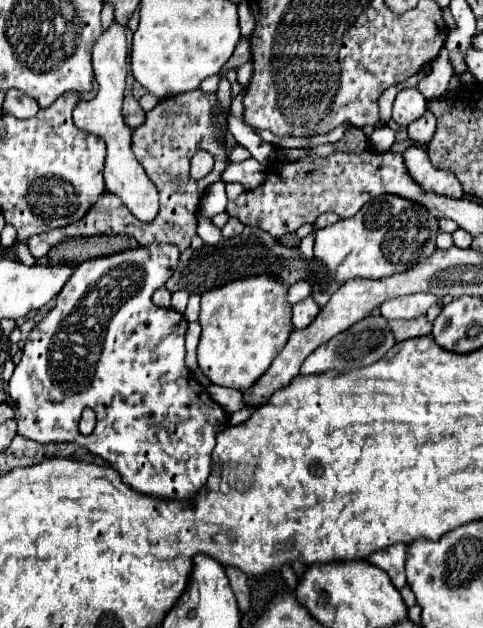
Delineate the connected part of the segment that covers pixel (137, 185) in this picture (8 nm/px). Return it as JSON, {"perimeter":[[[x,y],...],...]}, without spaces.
{"perimeter":[[[114,23],[108,31],[104,31],[98,43],[92,49],[92,65],[94,77],[98,83],[98,93],[92,101],[80,101],[74,111],[74,125],[86,133],[98,135],[106,143],[106,165],[104,165],[104,181],[106,191],[114,193],[122,199],[122,203],[136,215],[140,221],[152,221],[158,213],[158,191],[156,185],[148,179],[140,161],[132,155],[132,127],[124,123],[122,117],[122,99],[124,99],[124,83],[128,73],[128,43],[124,27]]]}

